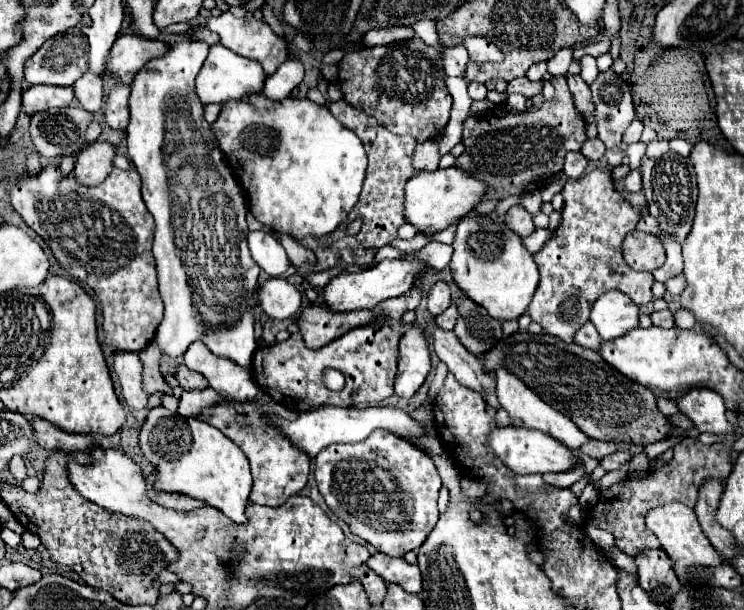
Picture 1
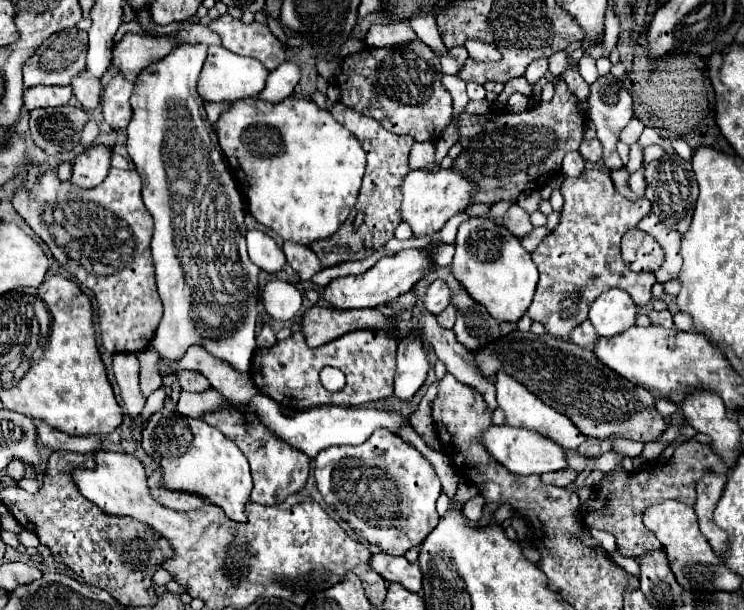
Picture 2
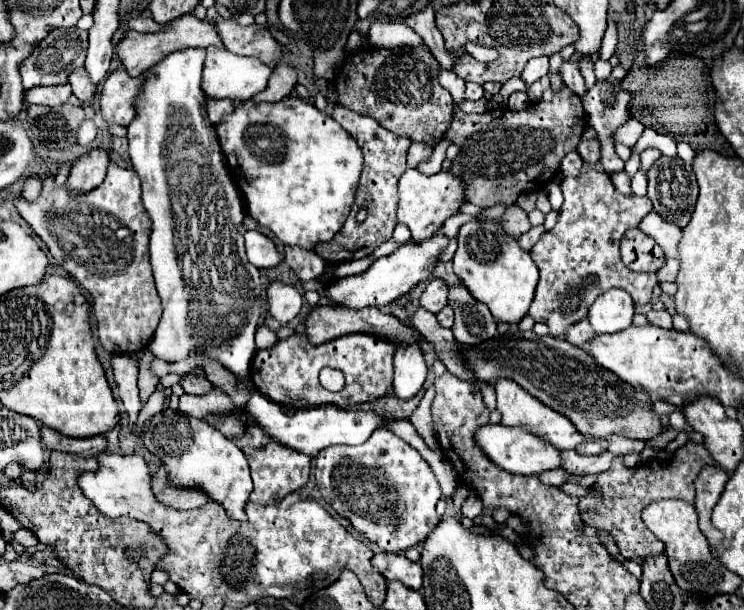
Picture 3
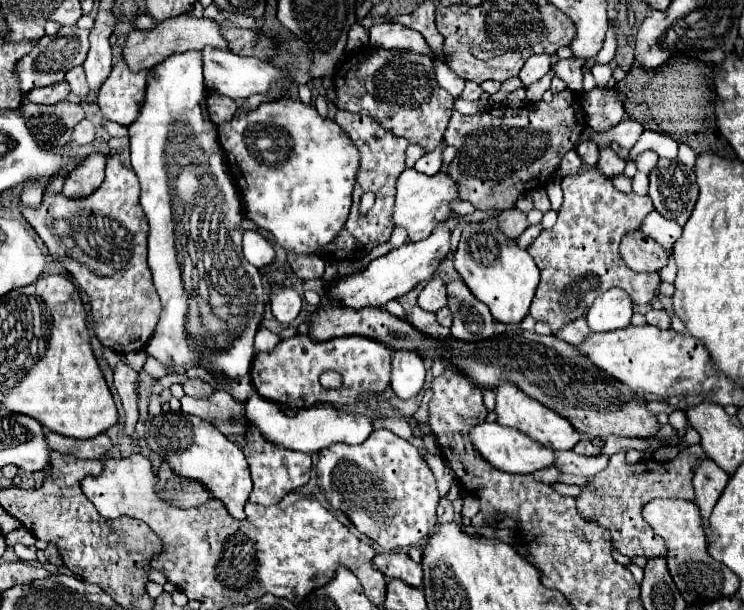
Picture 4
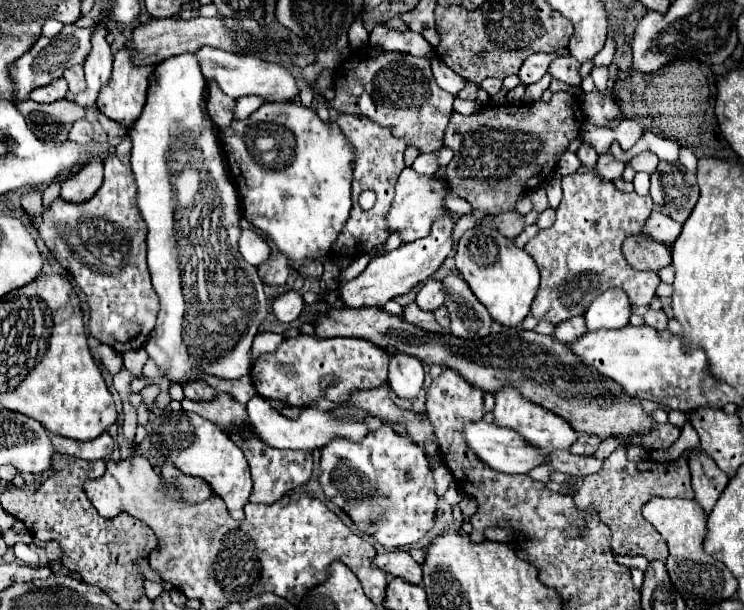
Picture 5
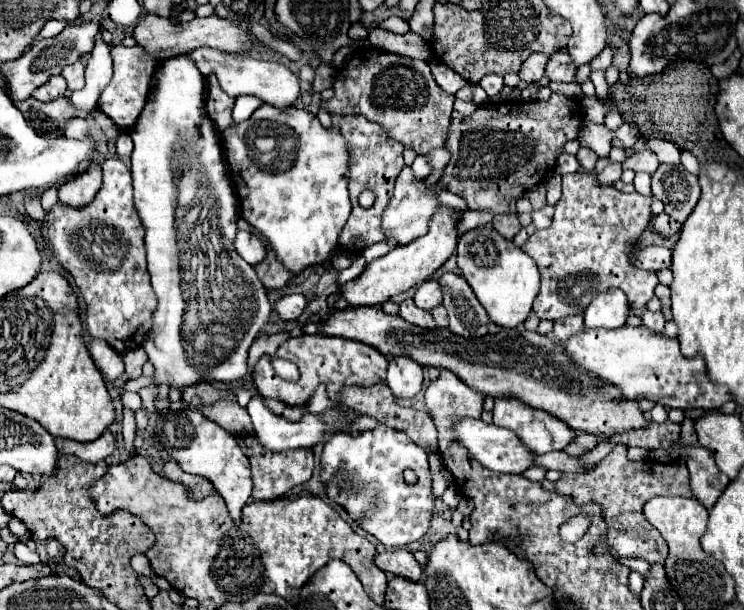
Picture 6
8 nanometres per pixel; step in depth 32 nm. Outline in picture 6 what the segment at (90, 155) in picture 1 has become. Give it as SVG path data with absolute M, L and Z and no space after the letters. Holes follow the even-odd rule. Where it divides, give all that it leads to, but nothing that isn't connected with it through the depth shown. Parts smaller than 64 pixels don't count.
M90 166L84 174L58 188L58 202L70 208L84 208L94 200L94 196L100 190L100 184L100 166Z

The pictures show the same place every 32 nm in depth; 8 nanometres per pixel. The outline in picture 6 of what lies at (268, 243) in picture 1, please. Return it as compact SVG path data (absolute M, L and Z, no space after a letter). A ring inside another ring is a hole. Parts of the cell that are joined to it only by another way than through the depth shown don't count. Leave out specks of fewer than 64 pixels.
M238 232L234 240L234 250L248 262L248 264L258 264L266 256L266 248L258 236L252 232Z

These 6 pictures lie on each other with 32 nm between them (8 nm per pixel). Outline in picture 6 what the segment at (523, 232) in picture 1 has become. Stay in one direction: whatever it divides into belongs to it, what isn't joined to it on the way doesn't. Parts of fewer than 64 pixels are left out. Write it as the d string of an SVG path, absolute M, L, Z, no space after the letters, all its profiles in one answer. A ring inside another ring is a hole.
M498 214L498 216L494 216L492 226L504 238L512 238L520 230L520 222L518 222L516 214Z

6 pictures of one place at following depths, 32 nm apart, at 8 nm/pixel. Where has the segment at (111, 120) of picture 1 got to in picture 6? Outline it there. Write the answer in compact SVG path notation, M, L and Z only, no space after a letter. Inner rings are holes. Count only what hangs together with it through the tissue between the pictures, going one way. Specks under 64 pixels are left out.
M122 44L111 48L112 60L119 60L119 68L114 68L114 80L104 88L102 96L100 96L100 102L98 102L98 108L114 120L114 124L128 132L132 130L132 126L136 124L144 104L146 104L146 96L148 96L148 90L150 90L150 84L152 84L152 74L158 66L158 60L152 58L144 49L138 45L133 47L126 47ZM140 59L140 62L134 60ZM122 60L122 61L121 61ZM121 63L121 65L120 65Z

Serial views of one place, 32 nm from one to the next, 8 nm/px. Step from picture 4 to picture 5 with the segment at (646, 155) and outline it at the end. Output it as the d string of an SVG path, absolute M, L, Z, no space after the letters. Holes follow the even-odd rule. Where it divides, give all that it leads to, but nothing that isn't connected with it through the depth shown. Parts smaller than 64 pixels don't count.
M642 152L638 156L634 156L628 166L632 166L636 172L646 172L652 174L659 164L659 159L654 152Z

